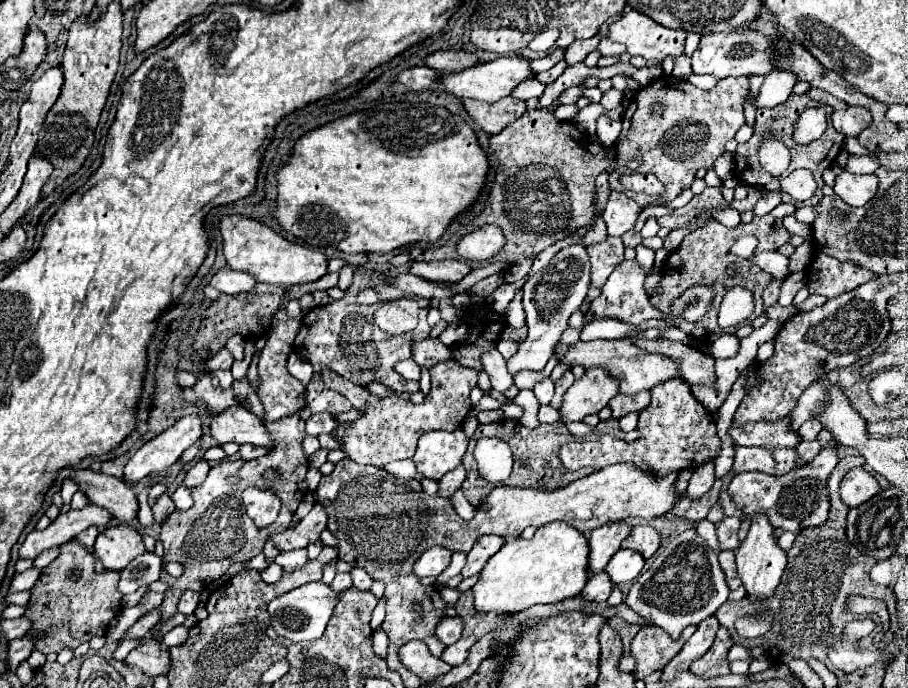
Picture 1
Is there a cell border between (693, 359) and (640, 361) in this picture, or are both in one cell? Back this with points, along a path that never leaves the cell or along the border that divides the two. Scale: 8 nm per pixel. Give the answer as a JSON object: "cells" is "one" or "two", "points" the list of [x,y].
{"cells":"two","points":[[632,341],[638,348],[645,350],[645,352],[664,354],[669,358],[673,358],[673,360],[678,360],[683,381]]}

